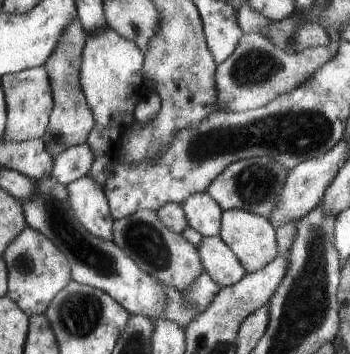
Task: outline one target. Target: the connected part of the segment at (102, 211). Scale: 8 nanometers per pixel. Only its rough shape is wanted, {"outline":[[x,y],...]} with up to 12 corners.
{"outline":[[92,176],[71,182],[68,202],[94,236],[113,240],[104,190]]}

